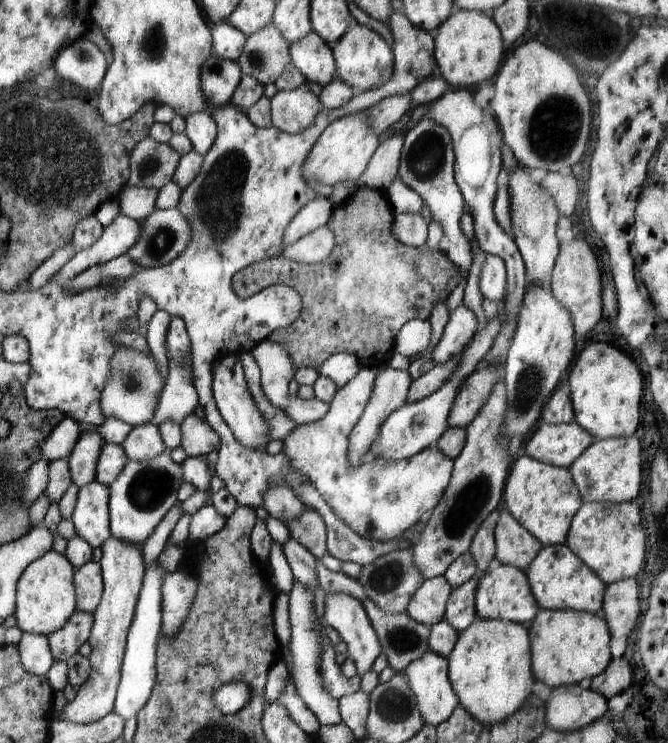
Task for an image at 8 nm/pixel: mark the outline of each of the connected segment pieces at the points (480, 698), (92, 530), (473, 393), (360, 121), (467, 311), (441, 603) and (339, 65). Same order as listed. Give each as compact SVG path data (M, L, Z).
M477 616L466 630L459 632L454 650L447 658L449 662L448 676L459 703L470 716L482 724L492 726L492 724L508 720L512 714L516 714L524 706L528 696L532 696L532 688L536 680L532 671L530 647L528 630L520 623L486 620Z
M98 481L78 489L78 500L71 519L76 528L76 535L81 536L94 549L101 548L112 536L108 495L109 488Z
M502 362L498 364L488 364L483 369L470 374L456 392L456 400L450 408L448 416L448 427L466 428L478 414L478 410L484 406L490 390L498 382L500 368L503 368Z
M364 112L350 114L346 118L339 118L326 125L316 144L312 146L304 166L302 178L315 180L325 186L336 186L338 182L349 182L355 185L356 181L366 170L366 165L380 143L379 136L370 128L368 116Z
M460 304L450 314L442 332L442 338L436 342L436 348L427 352L434 366L446 364L454 356L460 356L471 343L478 330L477 318L472 308Z
M444 575L424 579L408 604L407 613L410 618L429 627L444 620L446 602L452 594L452 589Z
M353 22L346 34L332 45L337 78L344 81L354 91L365 91L386 84L394 74L394 54L392 48L376 31Z

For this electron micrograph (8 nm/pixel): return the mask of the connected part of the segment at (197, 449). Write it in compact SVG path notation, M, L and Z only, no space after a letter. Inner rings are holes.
M195 413L188 414L180 428L182 428L180 446L188 457L203 457L220 448L218 433L206 422L206 419L202 420Z

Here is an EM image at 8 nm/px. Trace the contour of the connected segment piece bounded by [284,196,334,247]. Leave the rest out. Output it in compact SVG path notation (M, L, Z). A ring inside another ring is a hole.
M326 197L312 198L294 215L292 222L284 230L284 247L294 244L312 230L327 226L332 216L333 203Z

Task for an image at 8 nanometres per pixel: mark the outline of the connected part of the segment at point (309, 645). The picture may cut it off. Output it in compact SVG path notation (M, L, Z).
M294 582L292 590L289 593L289 620L291 624L291 640L289 642L290 652L292 652L292 668L289 670L291 680L298 692L298 696L302 698L302 702L314 712L314 716L319 720L321 726L331 726L342 724L344 717L340 712L340 701L336 700L328 688L324 686L324 678L322 678L322 650L326 648L326 642L330 642L324 620L320 620L320 616L314 610L314 590L310 592L304 584Z

